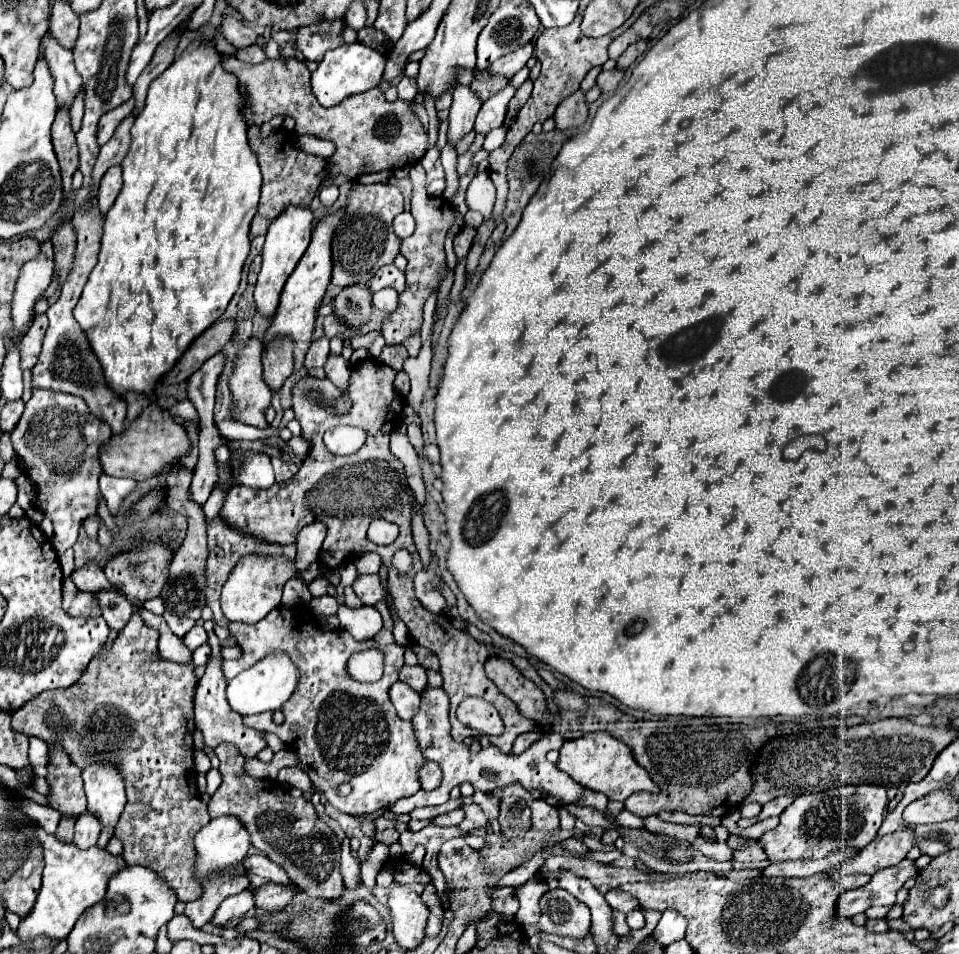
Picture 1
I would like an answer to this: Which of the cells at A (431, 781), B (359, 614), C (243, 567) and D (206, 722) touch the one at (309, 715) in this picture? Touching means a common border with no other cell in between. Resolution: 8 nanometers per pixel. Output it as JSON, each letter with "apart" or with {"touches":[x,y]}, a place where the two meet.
{"A":{"touches":[419,775]},"B":{"touches":[359,640]},"C":{"touches":[255,621]},"D":{"touches":[250,726]}}

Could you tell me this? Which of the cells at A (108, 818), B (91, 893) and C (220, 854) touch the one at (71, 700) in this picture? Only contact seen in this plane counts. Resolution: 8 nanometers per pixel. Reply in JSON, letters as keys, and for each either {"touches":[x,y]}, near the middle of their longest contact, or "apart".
{"A":{"touches":[123,778]},"B":{"touches":[124,860]},"C":{"touches":[197,857]}}

